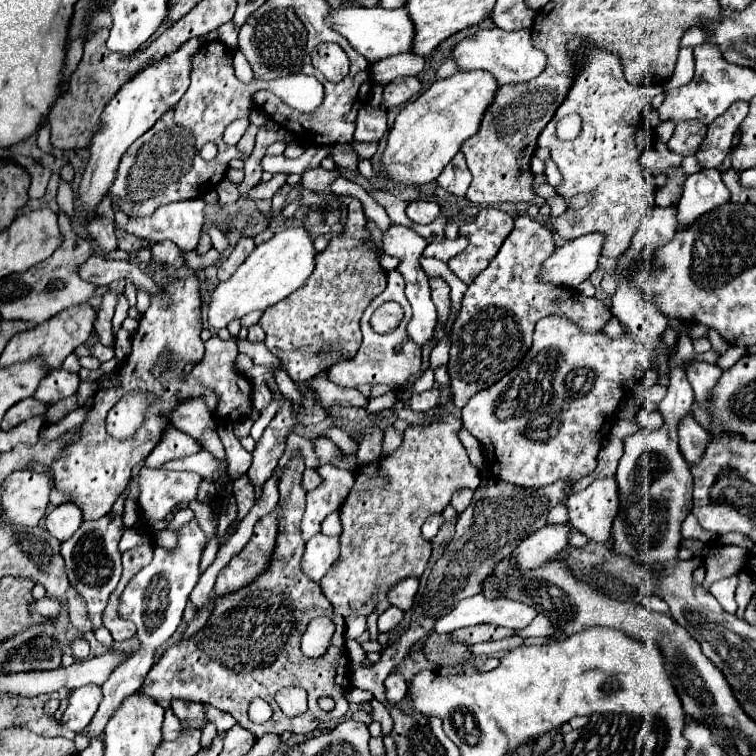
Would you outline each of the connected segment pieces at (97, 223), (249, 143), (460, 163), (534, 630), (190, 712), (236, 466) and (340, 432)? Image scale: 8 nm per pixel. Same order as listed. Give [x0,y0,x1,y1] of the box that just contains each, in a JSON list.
[[86,197,118,253],[238,125,258,155],[436,151,472,195],[516,613,552,637],[170,699,208,729],[217,423,252,480],[322,427,358,455]]

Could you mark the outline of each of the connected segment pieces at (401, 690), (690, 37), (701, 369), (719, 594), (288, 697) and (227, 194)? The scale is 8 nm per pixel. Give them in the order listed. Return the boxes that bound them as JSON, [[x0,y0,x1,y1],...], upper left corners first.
[[386,673,408,703],[680,26,710,47],[684,359,722,401],[709,577,738,613],[276,687,306,717],[216,177,240,205]]

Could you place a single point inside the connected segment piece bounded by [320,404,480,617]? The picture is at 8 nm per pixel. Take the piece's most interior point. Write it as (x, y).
(382, 543)

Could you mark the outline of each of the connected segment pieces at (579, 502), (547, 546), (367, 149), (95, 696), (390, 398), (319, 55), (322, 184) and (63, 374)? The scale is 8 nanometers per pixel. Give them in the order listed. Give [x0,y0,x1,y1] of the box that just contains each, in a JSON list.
[[566,477,618,543],[512,523,568,571],[350,141,378,159],[58,685,102,733],[366,392,397,414],[310,43,348,83],[302,167,338,191],[32,369,80,403]]

